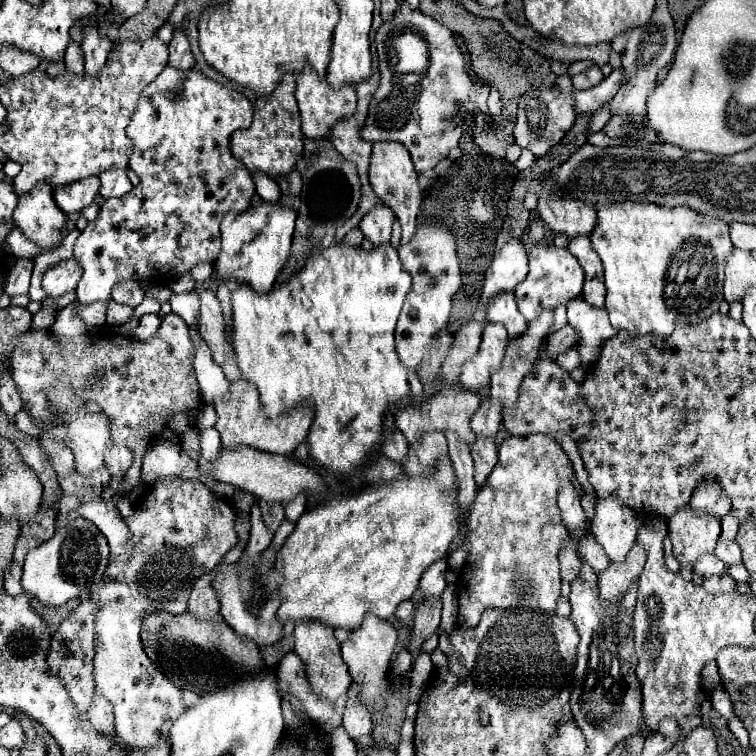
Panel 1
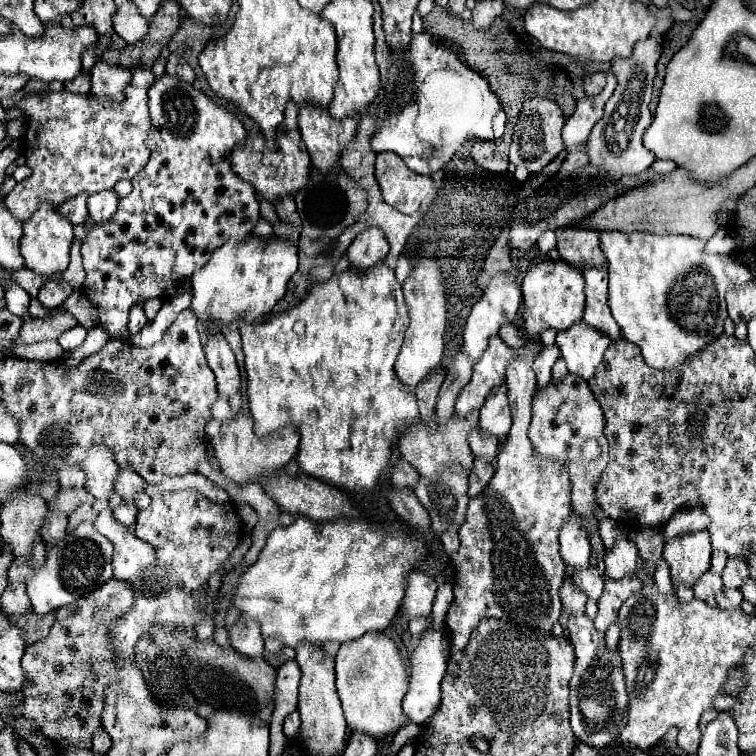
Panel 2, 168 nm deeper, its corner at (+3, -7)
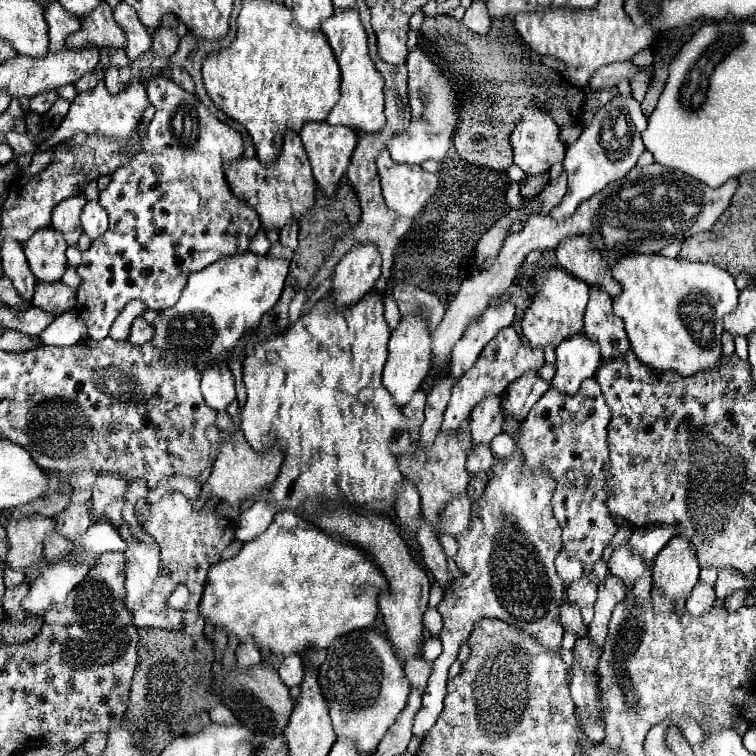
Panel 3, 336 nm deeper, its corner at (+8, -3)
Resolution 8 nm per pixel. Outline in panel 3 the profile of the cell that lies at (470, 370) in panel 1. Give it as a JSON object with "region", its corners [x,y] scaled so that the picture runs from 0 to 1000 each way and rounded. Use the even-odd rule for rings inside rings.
{"region":[[[669,433],[667,438],[659,438],[656,446],[646,454],[646,459],[640,459],[640,464],[635,467],[635,475],[627,480],[624,488],[619,488],[619,493],[603,507],[603,512],[598,515],[598,528],[587,544],[587,560],[585,560],[585,570],[595,573],[603,570],[608,565],[608,560],[614,554],[622,552],[622,544],[646,522],[664,522],[667,515],[683,504],[688,496],[698,493],[698,491],[712,491],[720,483],[720,464],[714,459],[701,459],[693,456],[688,443],[680,438],[680,433]]]}

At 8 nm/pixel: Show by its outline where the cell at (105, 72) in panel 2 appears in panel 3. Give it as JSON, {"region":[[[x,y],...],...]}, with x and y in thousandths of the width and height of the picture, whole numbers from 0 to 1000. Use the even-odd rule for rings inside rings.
{"region":[[[132,107],[127,112],[124,120],[119,123],[106,123],[101,126],[98,136],[93,139],[93,147],[87,152],[87,157],[82,160],[82,165],[74,171],[74,176],[62,187],[57,188],[46,202],[54,202],[61,197],[70,194],[93,181],[98,181],[101,176],[114,176],[114,179],[135,179],[143,184],[169,184],[169,179],[175,179],[175,173],[180,171],[180,165],[188,157],[190,144],[198,139],[196,126],[190,112],[185,110],[172,110],[164,120],[159,120],[156,126],[146,126],[140,112]]]}

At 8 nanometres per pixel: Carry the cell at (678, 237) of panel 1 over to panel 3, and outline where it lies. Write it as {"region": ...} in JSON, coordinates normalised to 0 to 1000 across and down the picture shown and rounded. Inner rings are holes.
{"region":[[[831,337],[807,356],[823,377],[823,388],[812,396],[812,417],[825,425],[836,464],[852,483],[910,499],[952,480],[955,419],[976,401],[971,366],[960,356],[873,337]]]}

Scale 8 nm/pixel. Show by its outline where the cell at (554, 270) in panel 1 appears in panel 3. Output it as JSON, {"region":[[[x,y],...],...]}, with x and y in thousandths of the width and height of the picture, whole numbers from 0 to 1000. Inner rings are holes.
{"region":[[[725,353],[717,356],[709,366],[704,366],[704,382],[706,382],[706,401],[701,403],[701,409],[690,422],[690,438],[693,446],[701,451],[701,456],[738,459],[741,451],[757,443],[767,443],[772,438],[772,411],[780,393],[780,380],[772,372],[751,364],[746,356]]]}

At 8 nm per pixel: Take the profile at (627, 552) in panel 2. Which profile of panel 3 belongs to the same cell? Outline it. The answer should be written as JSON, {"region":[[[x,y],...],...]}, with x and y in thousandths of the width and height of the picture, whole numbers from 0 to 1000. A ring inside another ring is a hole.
{"region":[[[817,724],[812,731],[810,731],[810,739],[804,745],[804,753],[810,761],[820,763],[825,769],[825,774],[836,776],[852,758],[854,758],[854,745],[847,734],[825,726],[825,724]]]}

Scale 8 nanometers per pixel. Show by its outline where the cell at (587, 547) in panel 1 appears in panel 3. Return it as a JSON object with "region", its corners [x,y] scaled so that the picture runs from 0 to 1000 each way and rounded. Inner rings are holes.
{"region":[[[767,763],[749,779],[749,795],[765,803],[786,800],[788,795],[788,774],[778,763]]]}

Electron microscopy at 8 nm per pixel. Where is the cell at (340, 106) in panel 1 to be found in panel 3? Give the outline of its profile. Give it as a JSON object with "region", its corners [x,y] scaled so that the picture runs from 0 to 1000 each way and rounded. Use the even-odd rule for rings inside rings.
{"region":[[[402,163],[397,173],[397,184],[399,184],[399,192],[405,194],[405,205],[413,218],[413,229],[415,229],[421,247],[434,261],[444,261],[444,247],[450,245],[450,237],[460,224],[474,179],[466,176],[466,171],[460,168],[439,168],[434,163]]]}

